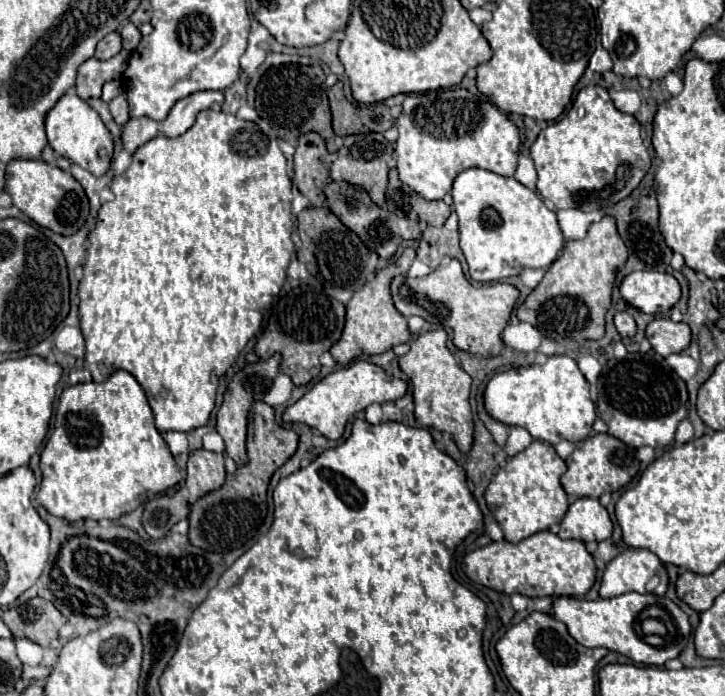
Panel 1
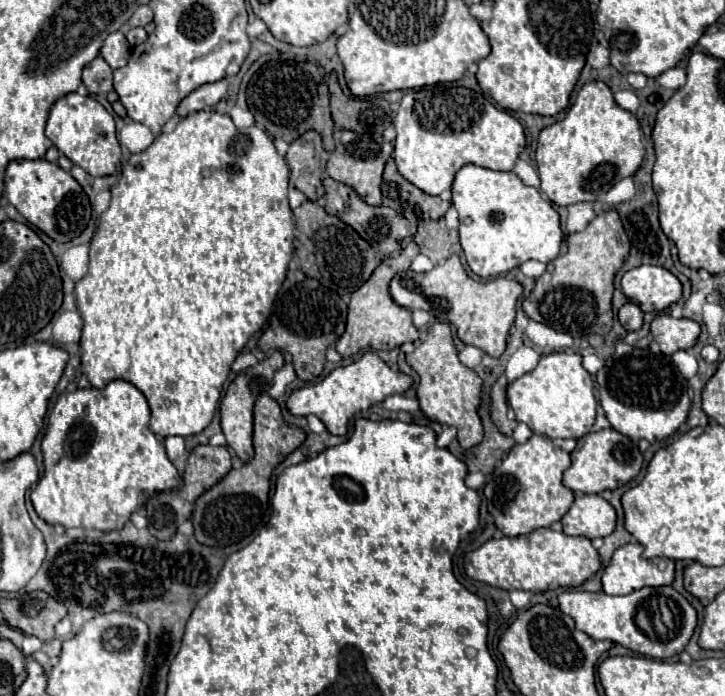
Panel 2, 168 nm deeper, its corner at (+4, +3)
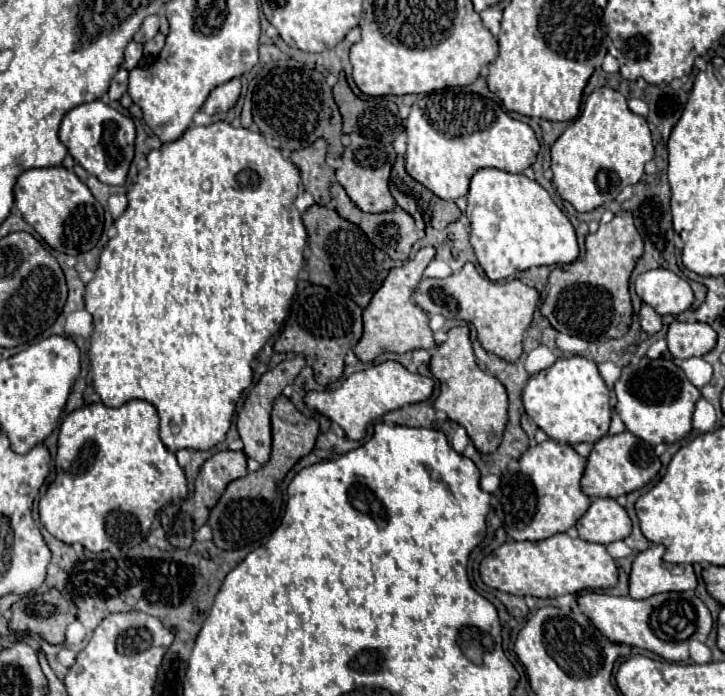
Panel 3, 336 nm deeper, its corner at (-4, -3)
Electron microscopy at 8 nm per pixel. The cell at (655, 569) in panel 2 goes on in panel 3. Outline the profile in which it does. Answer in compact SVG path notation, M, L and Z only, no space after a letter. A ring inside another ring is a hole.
M656 544L636 556L630 572L632 598L650 598L660 592L684 592L698 586L698 578L690 564L668 564L662 556L664 546Z

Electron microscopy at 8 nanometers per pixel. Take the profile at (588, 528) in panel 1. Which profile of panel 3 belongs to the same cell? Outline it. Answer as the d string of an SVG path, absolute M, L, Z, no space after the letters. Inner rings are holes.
M596 498L588 512L578 520L576 528L580 538L586 542L610 544L630 536L632 522L614 498Z

